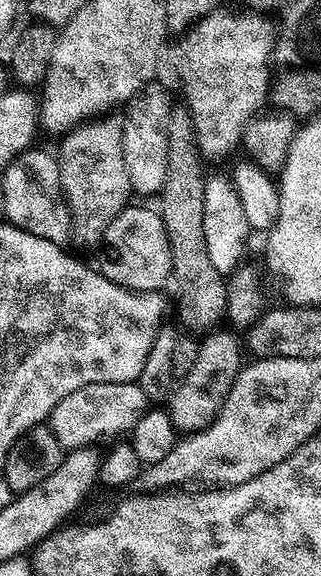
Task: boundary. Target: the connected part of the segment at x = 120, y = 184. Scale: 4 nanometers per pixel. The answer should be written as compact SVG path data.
M103 114L91 118L71 129L62 137L63 145L57 151L59 177L63 187L63 198L71 212L71 230L74 239L83 244L98 245L105 230L117 214L128 207L132 199L129 170L125 170L123 153L124 117Z

